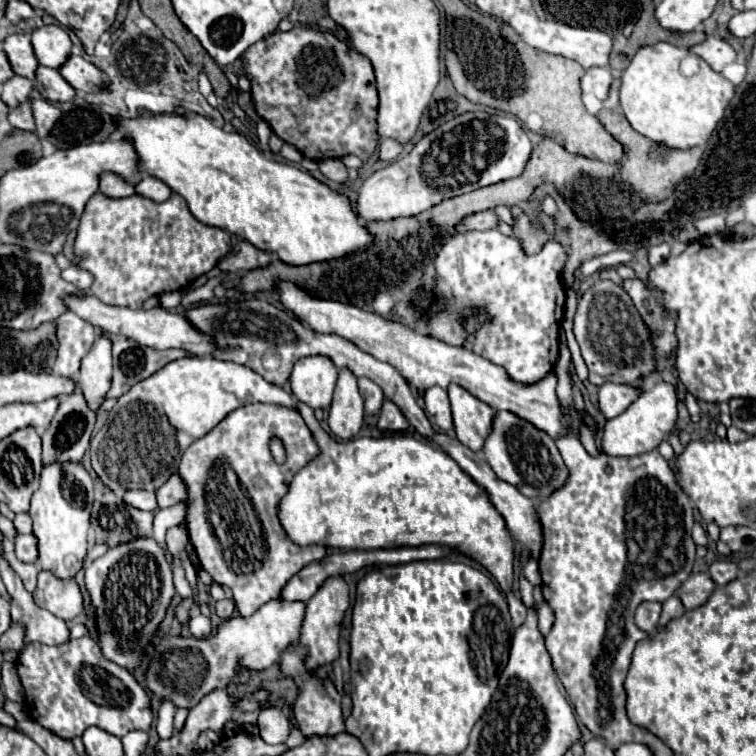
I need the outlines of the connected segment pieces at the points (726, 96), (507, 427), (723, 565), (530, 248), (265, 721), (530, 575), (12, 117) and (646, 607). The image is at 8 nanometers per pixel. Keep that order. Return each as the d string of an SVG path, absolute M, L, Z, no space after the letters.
M667 42L643 46L621 78L621 108L629 124L639 134L681 150L707 144L733 94L735 86L703 58Z
M497 412L493 420L493 432L487 438L483 454L497 478L513 484L523 496L533 500L551 496L569 478L569 470L555 446L555 440L511 412Z
M727 560L713 562L711 568L709 568L709 574L711 574L711 578L713 578L719 586L729 584L731 580L737 578L737 564L735 564L735 562L727 562Z
M524 211L520 218L516 218L513 226L514 235L523 244L527 254L537 254L551 236L541 229L534 228L529 215L528 211Z
M261 708L257 718L259 734L267 744L281 744L289 736L289 718L275 708Z
M529 558L529 560L527 560L527 564L525 564L525 568L523 568L523 576L525 576L531 584L541 584L539 564L537 564L533 558Z
M23 102L19 108L11 110L11 112L9 112L9 122L11 122L15 128L33 132L33 130L35 130L35 120L33 120L33 112L31 112L31 102Z
M643 602L643 604L639 604L639 608L635 612L635 624L643 632L651 634L657 628L659 614L661 614L661 602Z

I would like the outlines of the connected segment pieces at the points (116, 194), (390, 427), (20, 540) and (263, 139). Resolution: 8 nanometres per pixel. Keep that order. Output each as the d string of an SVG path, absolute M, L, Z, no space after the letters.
M105 172L101 176L101 188L99 192L107 198L127 198L131 194L135 194L135 188L131 188L125 180L119 180L119 176Z
M385 400L377 428L385 432L405 432L409 428L409 422L397 404L393 404L391 400Z
M17 534L17 538L13 542L15 542L15 554L21 562L27 562L27 564L37 562L37 558L39 558L37 538L33 534Z
M259 121L257 123L257 136L262 150L269 149L268 142L271 134L272 134L272 129L265 121Z

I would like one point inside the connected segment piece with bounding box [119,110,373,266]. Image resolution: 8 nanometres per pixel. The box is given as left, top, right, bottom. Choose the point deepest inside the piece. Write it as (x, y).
(227, 182)

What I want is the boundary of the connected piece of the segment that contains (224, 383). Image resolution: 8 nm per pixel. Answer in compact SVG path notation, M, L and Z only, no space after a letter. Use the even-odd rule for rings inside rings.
M185 356L185 358L173 360L165 364L159 372L135 384L125 396L117 400L117 404L109 412L105 426L91 438L93 470L99 474L103 484L109 486L117 496L121 496L131 488L157 490L161 484L169 480L169 476L177 472L179 460L189 444L193 444L197 438L211 432L229 412L255 402L281 404L289 408L295 408L297 404L297 400L293 400L291 394L287 394L283 388L275 384L267 384L267 380L263 380L257 372L253 372L247 366L239 366L227 360L217 360L213 356L201 356L201 358Z

